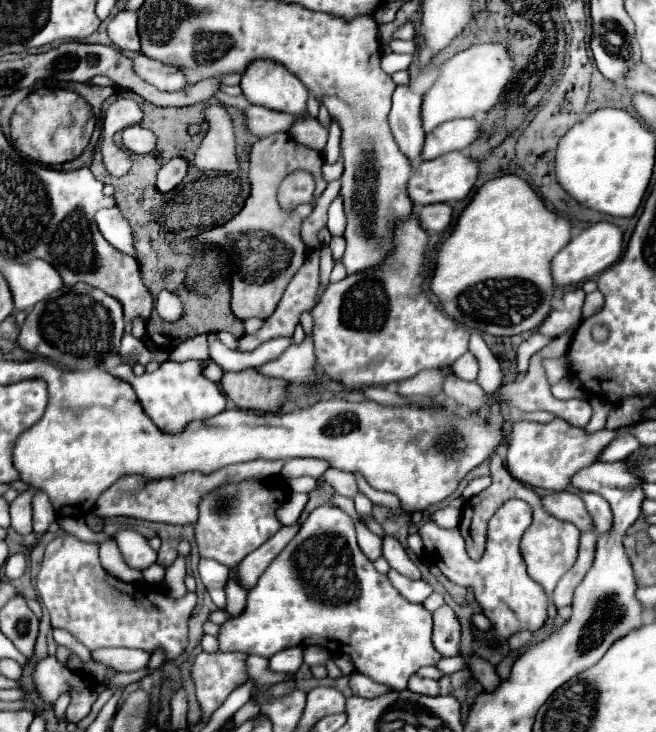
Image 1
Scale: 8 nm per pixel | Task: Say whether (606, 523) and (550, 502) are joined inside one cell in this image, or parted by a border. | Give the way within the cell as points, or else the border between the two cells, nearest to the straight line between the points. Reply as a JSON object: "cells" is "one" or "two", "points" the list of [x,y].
{"cells":"two","points":[[579,495],[580,498],[584,501],[585,507],[588,509],[588,512],[592,515],[593,523],[595,524],[595,531]]}

